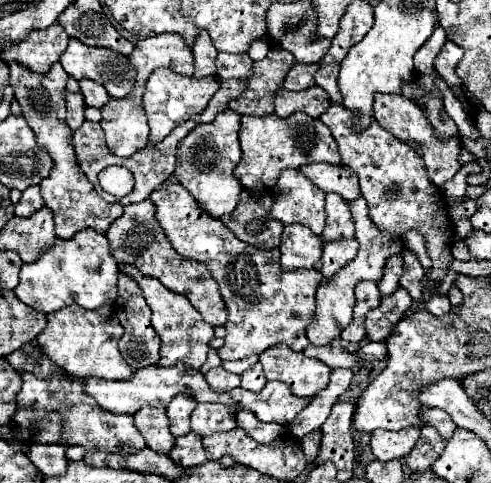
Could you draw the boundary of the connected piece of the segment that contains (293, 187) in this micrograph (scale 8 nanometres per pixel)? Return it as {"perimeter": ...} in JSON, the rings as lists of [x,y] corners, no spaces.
{"perimeter":[[[286,169],[276,187],[272,189],[272,219],[288,223],[300,223],[310,227],[316,235],[322,233],[326,213],[324,213],[324,193],[312,185],[298,169]]]}

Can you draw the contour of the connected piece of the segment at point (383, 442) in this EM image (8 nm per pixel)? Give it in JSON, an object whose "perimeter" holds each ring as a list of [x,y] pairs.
{"perimeter":[[[406,427],[400,431],[378,429],[376,433],[372,433],[370,447],[372,447],[374,457],[380,461],[402,459],[404,455],[410,453],[410,449],[418,441],[418,437],[420,437],[420,427]]]}

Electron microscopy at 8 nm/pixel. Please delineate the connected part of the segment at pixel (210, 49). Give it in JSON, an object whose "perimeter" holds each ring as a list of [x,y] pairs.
{"perimeter":[[[200,29],[200,33],[196,35],[196,41],[192,45],[192,53],[194,53],[194,77],[208,77],[216,73],[214,61],[216,61],[216,47],[210,41],[210,35],[206,29]]]}

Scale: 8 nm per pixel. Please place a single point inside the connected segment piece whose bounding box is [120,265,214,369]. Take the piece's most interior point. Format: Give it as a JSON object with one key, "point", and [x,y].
{"point":[186,337]}

